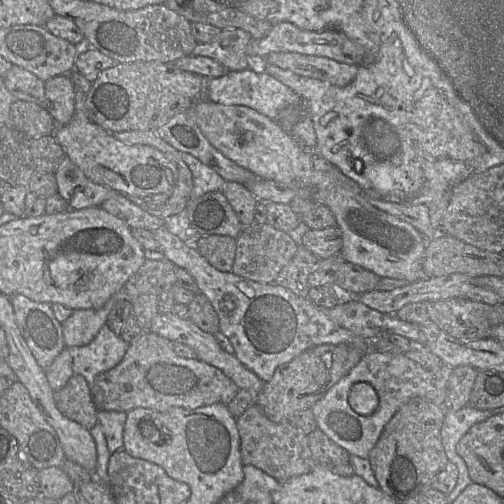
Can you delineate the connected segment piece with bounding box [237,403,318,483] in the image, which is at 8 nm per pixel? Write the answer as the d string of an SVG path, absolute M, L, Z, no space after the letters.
M255 403L237 418L237 427L243 465L253 465L272 476L279 483L309 473L318 465L309 449L306 434L290 421L272 422Z

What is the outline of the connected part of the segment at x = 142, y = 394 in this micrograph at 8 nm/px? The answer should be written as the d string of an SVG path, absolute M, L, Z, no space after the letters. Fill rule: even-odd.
M143 331L129 343L118 365L97 375L91 395L96 410L100 411L147 408L165 412L173 407L196 409L219 402L228 404L239 390L220 369L196 358L183 358L174 352L169 340Z

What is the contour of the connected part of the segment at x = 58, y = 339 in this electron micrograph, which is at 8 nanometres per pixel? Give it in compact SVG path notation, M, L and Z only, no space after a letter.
M22 294L10 297L19 330L28 348L43 369L47 369L56 356L66 347L62 324L56 319L50 304L33 301Z

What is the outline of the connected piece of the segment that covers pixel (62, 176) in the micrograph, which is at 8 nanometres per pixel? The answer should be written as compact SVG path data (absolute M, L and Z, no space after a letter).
M68 158L63 160L55 177L57 193L68 203L70 209L100 206L104 200L119 193L91 181Z

